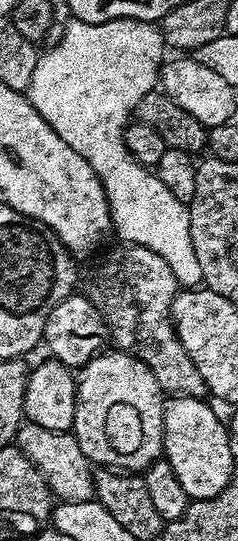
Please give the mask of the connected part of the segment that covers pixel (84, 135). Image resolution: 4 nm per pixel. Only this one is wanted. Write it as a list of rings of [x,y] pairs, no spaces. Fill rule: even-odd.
[[[112,19],[106,23],[70,21],[65,26],[62,40],[58,44],[40,52],[37,64],[35,65],[35,74],[31,76],[31,85],[27,92],[27,98],[29,104],[41,114],[43,121],[47,121],[47,125],[51,125],[51,129],[55,129],[55,133],[59,133],[59,137],[63,137],[63,141],[67,141],[67,145],[71,145],[71,149],[75,149],[75,153],[79,153],[79,157],[83,157],[83,161],[87,161],[87,165],[91,165],[91,169],[95,169],[95,173],[105,190],[107,215],[111,220],[112,230],[114,227],[117,230],[118,237],[121,238],[118,240],[125,245],[134,243],[140,247],[151,249],[155,253],[159,253],[159,257],[163,257],[163,261],[167,261],[167,265],[171,265],[171,273],[175,273],[178,284],[182,288],[193,289],[202,282],[202,278],[201,270],[199,269],[199,260],[196,259],[195,249],[191,245],[191,225],[189,224],[188,206],[181,203],[179,197],[174,197],[167,189],[167,185],[163,185],[163,181],[159,181],[156,173],[134,157],[125,144],[125,128],[129,126],[131,116],[136,112],[139,101],[143,101],[143,97],[147,97],[147,93],[151,93],[158,86],[163,60],[166,58],[165,54],[167,55],[165,39],[161,36],[161,28],[157,23],[144,23],[141,19]]]

